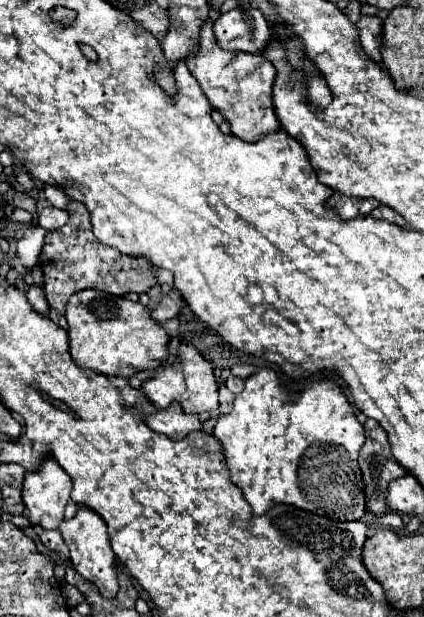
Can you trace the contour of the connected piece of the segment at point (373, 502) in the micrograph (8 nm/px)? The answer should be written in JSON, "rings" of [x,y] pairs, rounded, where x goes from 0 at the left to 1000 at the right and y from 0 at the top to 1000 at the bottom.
{"rings":[[[870,677],[856,690],[861,690],[866,713],[847,736],[847,755],[851,755],[856,781],[861,781],[866,827],[899,836],[913,827],[908,801],[913,801],[917,781],[955,771],[960,765],[927,742],[908,697],[884,681],[870,681]]]}

